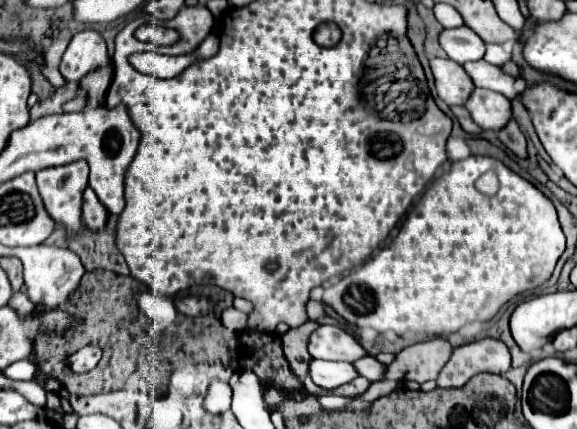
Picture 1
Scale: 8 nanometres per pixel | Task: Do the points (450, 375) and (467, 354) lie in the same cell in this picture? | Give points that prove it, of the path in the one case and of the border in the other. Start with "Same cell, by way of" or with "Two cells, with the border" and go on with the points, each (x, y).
Same cell, by way of (461, 363)

